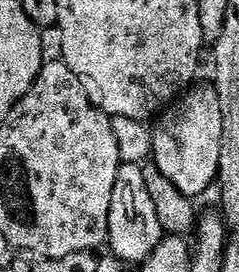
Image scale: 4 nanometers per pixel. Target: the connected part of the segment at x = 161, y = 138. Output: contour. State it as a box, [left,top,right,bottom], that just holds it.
[152,86,222,197]

